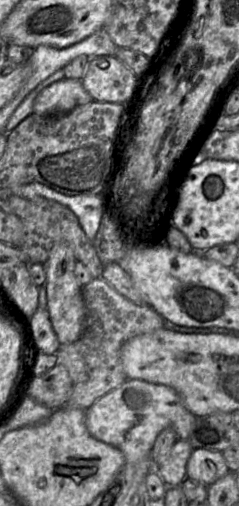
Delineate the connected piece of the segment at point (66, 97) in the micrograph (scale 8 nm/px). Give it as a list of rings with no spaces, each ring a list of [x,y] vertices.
[[[63,78],[44,88],[36,97],[33,113],[65,114],[77,106],[94,101],[81,80]]]

